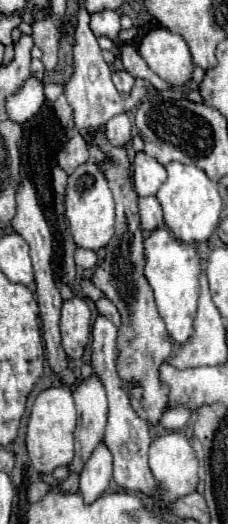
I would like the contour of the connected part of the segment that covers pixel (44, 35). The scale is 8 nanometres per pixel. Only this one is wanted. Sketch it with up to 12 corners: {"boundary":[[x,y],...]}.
{"boundary":[[34,22],[32,40],[42,50],[44,70],[58,62],[60,32],[52,22]]}

